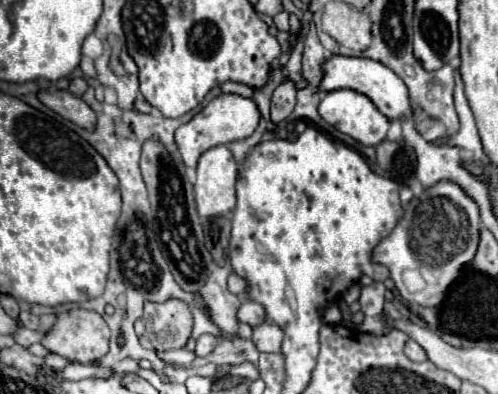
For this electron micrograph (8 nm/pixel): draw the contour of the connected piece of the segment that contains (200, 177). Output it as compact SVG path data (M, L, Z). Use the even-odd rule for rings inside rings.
M225 145L205 151L197 165L195 203L201 217L223 217L235 209L237 163Z

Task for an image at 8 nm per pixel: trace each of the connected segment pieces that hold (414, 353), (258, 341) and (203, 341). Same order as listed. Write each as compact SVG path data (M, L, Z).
M409 341L409 343L405 345L405 353L407 353L407 357L409 357L411 361L425 361L425 359L427 359L425 349L423 349L421 345L417 345L415 341Z
M267 323L255 327L251 337L251 341L261 353L277 353L281 339L283 339L283 331L277 325L267 325Z
M201 335L199 339L197 339L197 347L195 347L195 353L197 353L197 357L205 357L205 355L209 355L215 347L217 347L217 337L213 337L213 335Z

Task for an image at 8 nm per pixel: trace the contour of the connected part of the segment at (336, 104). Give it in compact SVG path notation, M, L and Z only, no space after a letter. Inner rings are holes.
M337 89L337 91L331 91L323 97L323 101L319 103L319 115L329 123L333 125L335 129L339 129L341 133L353 137L355 141L359 141L361 145L379 145L387 131L389 131L389 119L369 101L369 97L357 93L357 91L351 91L351 89Z

